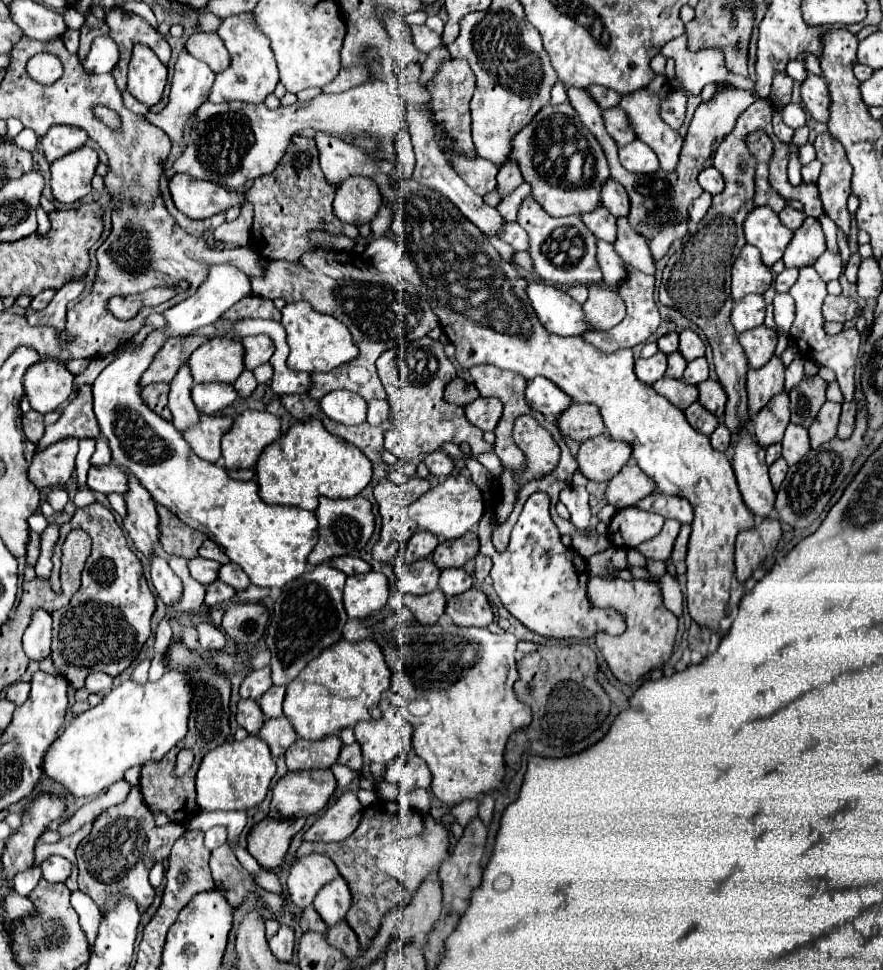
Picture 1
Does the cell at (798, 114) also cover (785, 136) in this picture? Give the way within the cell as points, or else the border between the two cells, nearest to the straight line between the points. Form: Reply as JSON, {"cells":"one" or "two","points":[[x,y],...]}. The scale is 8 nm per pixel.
{"cells":"two","points":[[783,108],[781,109],[781,113],[783,113],[783,123],[791,127],[791,129],[795,130]]}

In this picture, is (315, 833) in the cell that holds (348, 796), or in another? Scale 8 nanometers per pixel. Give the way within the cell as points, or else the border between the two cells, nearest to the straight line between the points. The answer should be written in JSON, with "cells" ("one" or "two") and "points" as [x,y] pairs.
{"cells":"one","points":[[332,828],[318,830]]}

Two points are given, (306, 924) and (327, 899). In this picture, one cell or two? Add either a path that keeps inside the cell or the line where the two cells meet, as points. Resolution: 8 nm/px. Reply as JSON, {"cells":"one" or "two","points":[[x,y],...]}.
{"cells":"two","points":[[313,906],[328,928]]}

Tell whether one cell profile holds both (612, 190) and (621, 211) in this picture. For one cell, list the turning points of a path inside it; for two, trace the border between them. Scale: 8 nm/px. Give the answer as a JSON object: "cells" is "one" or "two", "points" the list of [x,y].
{"cells":"one","points":[[615,202]]}

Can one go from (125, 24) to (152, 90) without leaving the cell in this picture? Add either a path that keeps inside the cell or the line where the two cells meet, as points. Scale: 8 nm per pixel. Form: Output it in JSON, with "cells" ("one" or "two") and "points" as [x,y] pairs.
{"cells":"two","points":[[126,89],[129,63],[131,62],[132,52],[136,44],[150,47],[154,54],[160,57],[160,60],[166,64]]}

